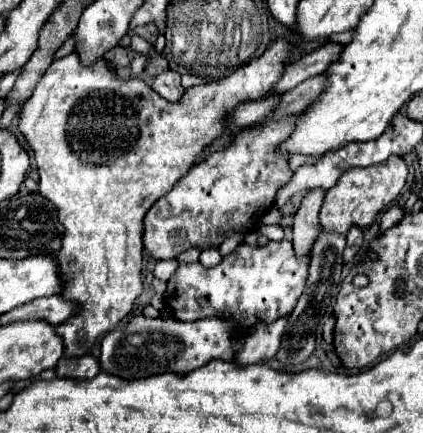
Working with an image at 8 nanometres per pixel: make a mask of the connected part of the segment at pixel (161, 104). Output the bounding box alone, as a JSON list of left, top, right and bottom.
[19,39,291,359]

